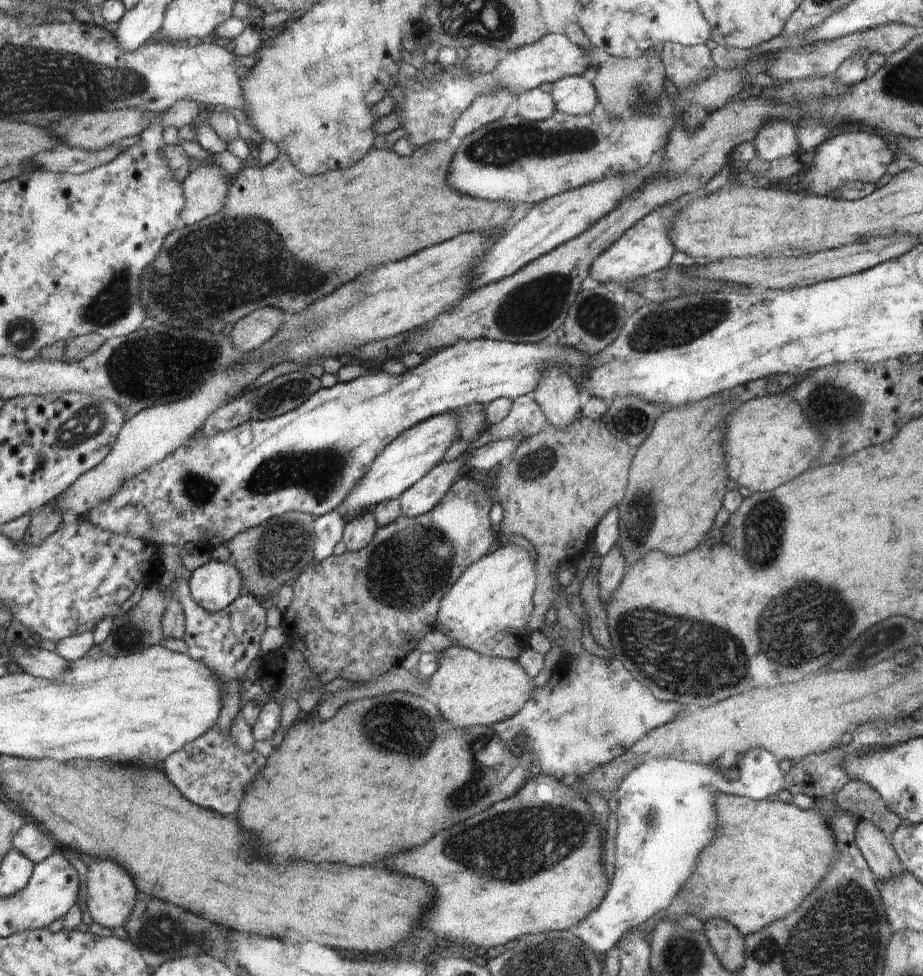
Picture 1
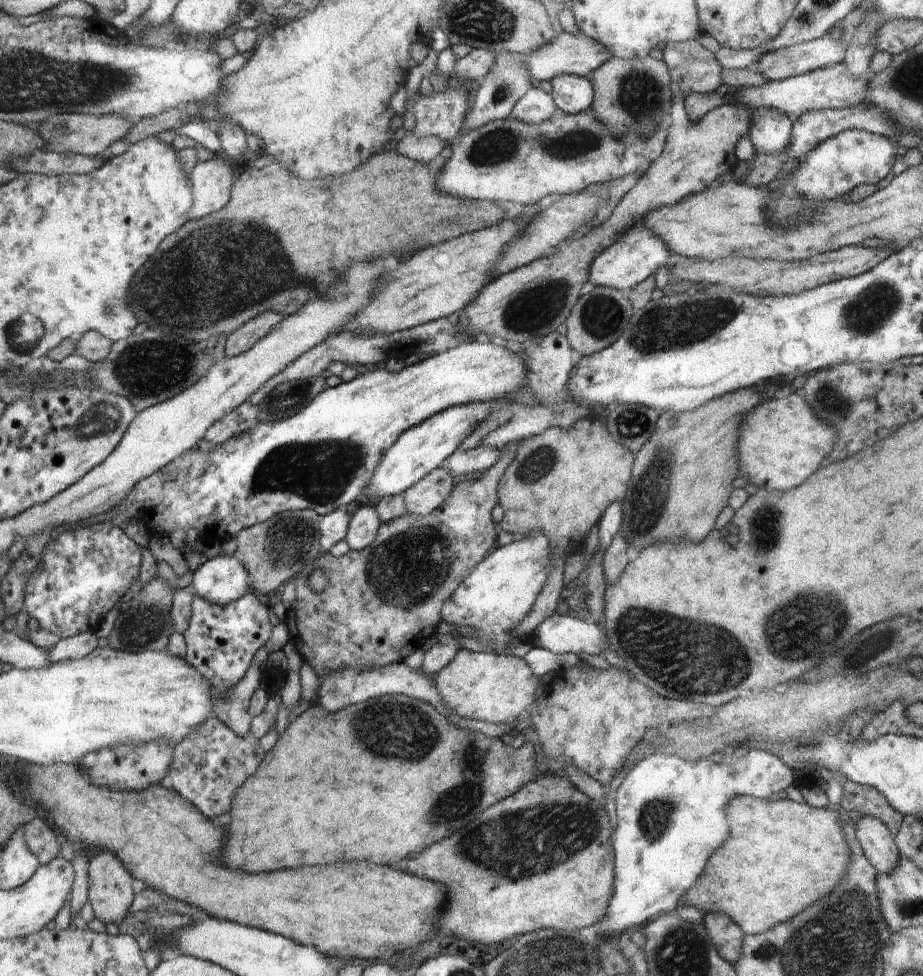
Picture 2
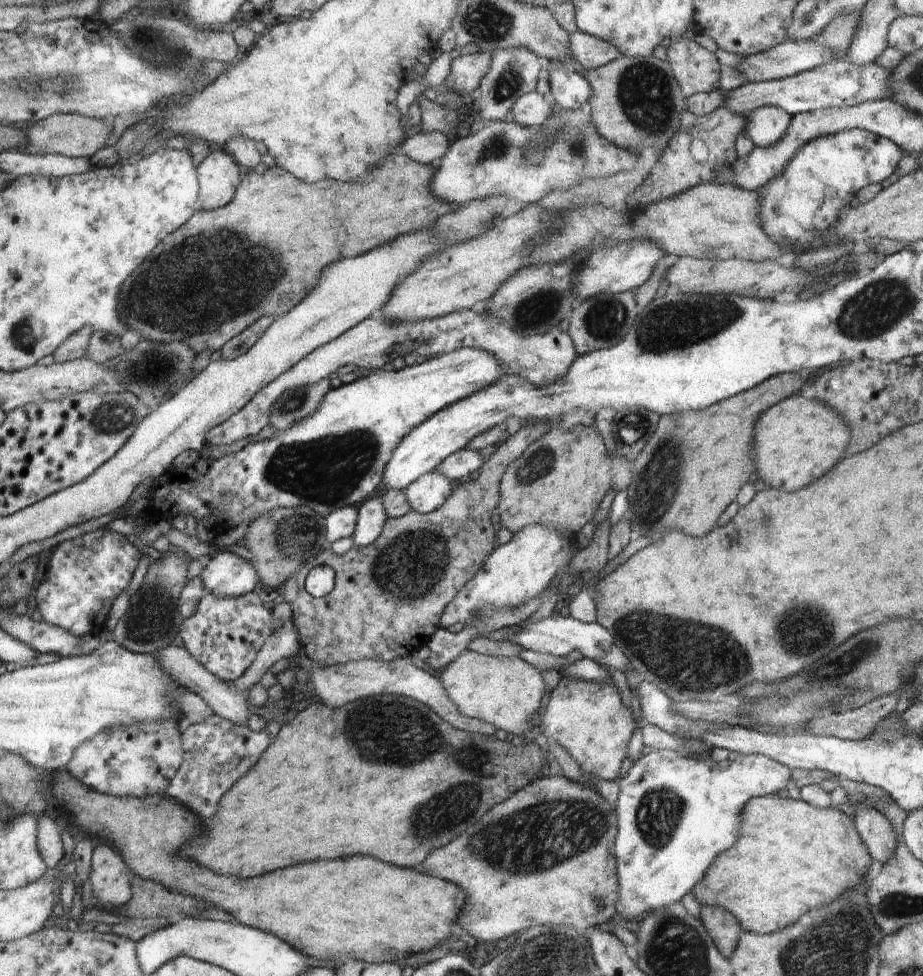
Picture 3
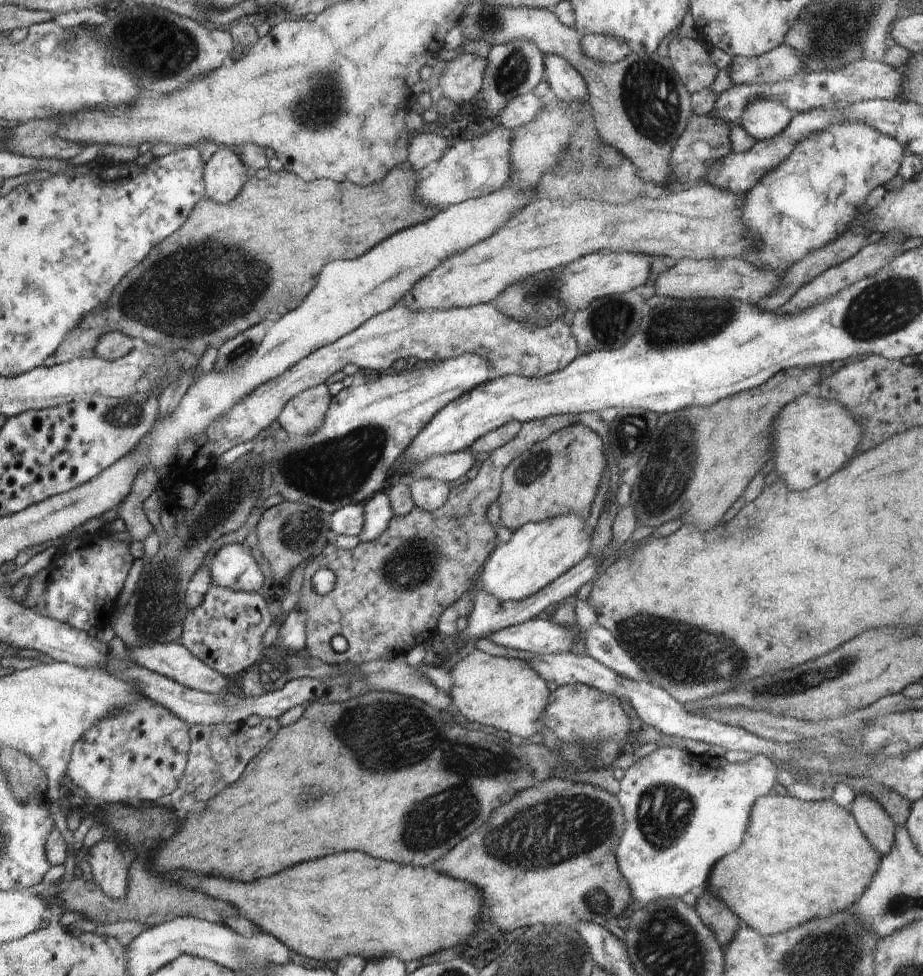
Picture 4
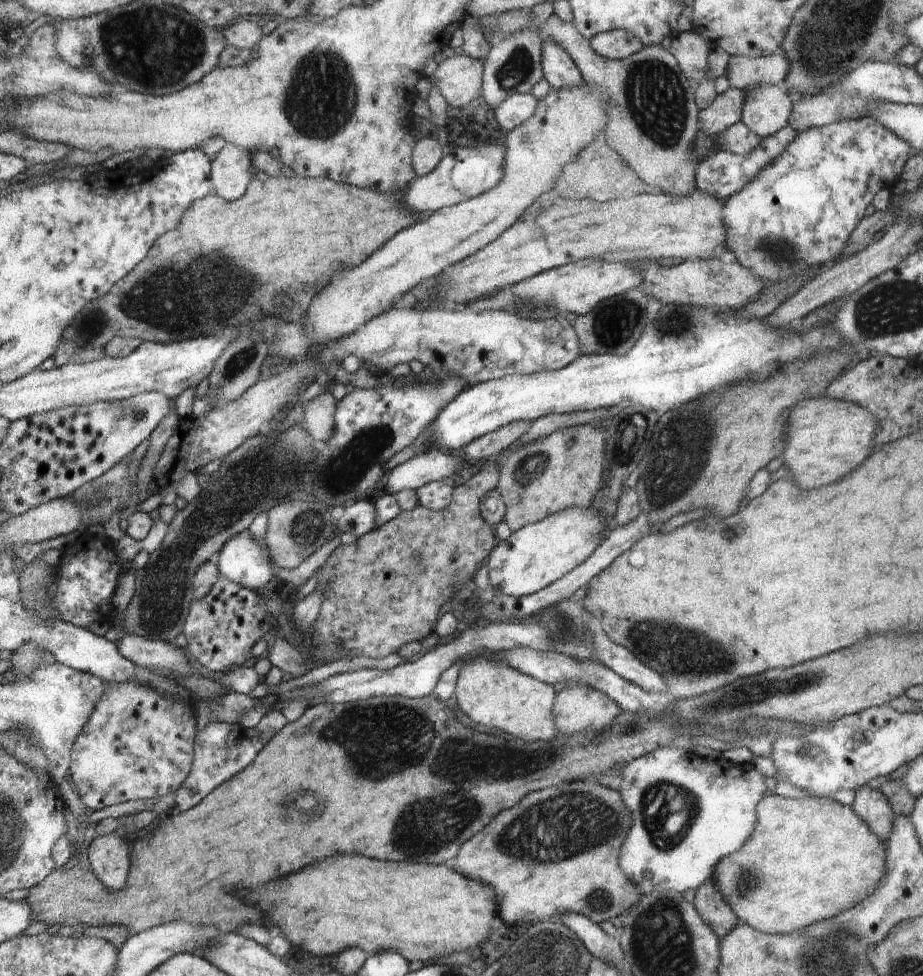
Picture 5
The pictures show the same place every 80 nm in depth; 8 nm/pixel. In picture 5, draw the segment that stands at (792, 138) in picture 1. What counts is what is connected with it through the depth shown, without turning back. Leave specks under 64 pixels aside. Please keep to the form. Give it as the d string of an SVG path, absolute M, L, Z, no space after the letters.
M762 84L747 91L740 120L760 138L790 124L793 96L781 85Z

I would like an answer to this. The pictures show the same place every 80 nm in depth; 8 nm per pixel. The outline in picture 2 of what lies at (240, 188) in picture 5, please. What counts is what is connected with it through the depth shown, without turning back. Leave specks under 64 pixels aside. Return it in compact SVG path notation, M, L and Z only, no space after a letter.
M218 157L199 160L188 173L188 178L194 192L192 218L210 215L229 204L234 170L224 160Z

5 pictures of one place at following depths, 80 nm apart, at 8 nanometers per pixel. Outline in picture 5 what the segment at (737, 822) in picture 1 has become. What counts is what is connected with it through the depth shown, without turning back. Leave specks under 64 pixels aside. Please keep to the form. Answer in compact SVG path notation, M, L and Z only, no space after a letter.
M767 792L756 805L755 813L756 826L748 842L734 854L723 856L712 874L714 884L740 923L771 935L804 932L810 925L861 903L882 880L886 842L869 829L852 807L828 797L808 795L793 799Z

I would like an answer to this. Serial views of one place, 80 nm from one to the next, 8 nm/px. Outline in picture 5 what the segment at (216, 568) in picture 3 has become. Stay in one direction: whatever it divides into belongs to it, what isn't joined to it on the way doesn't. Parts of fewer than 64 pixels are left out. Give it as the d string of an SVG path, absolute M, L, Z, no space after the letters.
M248 530L233 536L215 556L218 570L221 572L220 576L224 575L237 585L251 591L262 590L275 577L272 566L270 566L269 550L264 548L262 543L265 541L256 541Z

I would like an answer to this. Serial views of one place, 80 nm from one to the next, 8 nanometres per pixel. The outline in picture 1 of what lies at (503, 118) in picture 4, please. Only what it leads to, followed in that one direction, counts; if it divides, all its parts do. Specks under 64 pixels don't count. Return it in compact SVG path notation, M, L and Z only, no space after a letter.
M540 87L520 91L515 104L517 114L529 121L543 121L550 118L557 110L553 96Z

